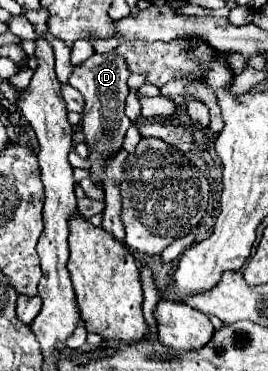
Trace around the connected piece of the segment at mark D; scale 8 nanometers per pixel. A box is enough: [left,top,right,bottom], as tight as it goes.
[69,50,131,180]

